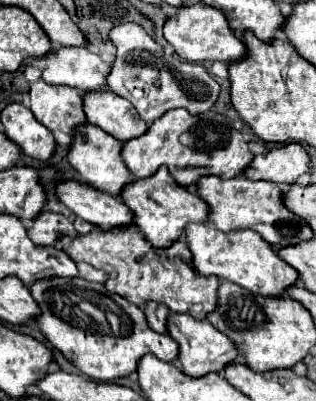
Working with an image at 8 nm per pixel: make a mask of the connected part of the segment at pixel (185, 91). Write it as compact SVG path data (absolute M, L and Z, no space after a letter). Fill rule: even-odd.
M120 24L112 28L110 38L118 50L116 62L108 76L108 88L126 98L138 112L144 122L154 122L162 114L174 108L186 108L190 114L202 114L210 110L220 94L218 82L208 74L202 64L182 60L176 54L166 52L158 42L154 42L142 26L138 24ZM154 80L160 80L160 88L154 86Z

